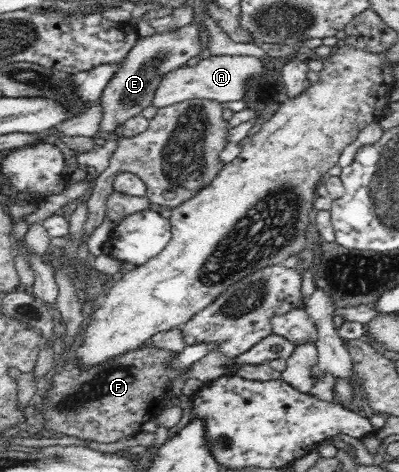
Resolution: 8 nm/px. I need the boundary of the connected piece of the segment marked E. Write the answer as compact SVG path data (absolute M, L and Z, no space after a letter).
M191 23L179 29L156 32L152 36L139 38L134 48L130 50L126 58L119 64L101 94L101 105L104 116L100 123L100 131L112 137L113 131L120 124L132 116L139 115L144 108L153 104L157 86L162 82L162 77L178 67L186 65L186 62L194 56L198 56L202 50L200 32Z

